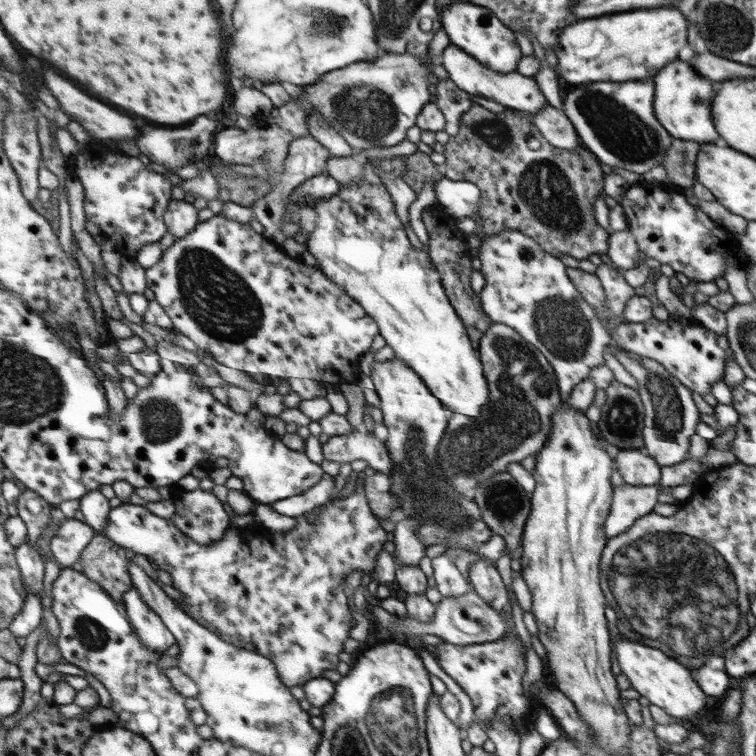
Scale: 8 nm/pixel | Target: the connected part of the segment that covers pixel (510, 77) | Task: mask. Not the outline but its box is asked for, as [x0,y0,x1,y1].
[439,43,548,114]

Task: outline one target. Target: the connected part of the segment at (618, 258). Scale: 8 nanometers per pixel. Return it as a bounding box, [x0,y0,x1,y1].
[607,228,644,270]

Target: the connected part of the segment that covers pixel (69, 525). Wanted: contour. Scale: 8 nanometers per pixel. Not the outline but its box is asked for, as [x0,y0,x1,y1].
[51,519,97,568]

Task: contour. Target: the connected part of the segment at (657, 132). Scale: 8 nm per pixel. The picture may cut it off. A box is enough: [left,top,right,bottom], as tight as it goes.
[562,78,672,175]

